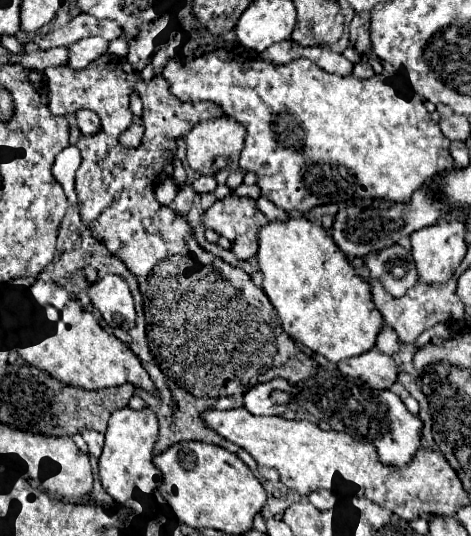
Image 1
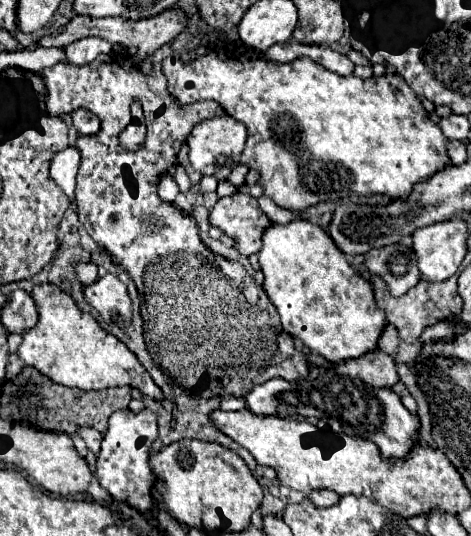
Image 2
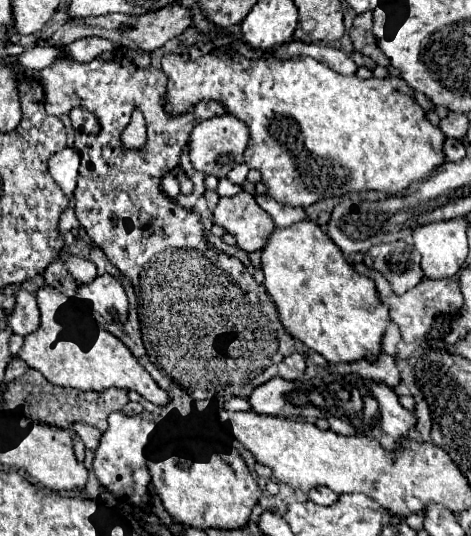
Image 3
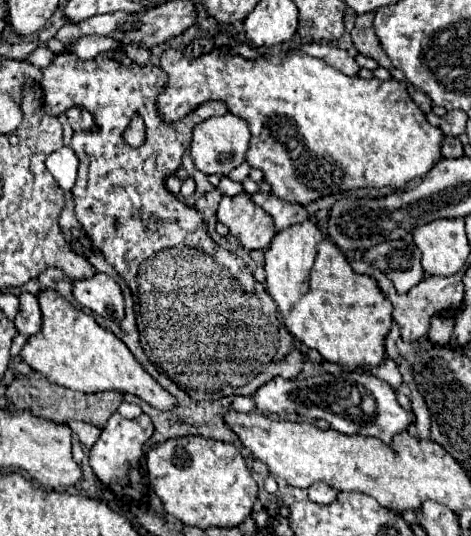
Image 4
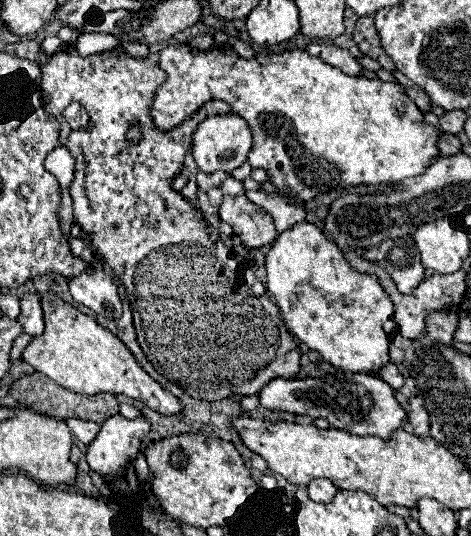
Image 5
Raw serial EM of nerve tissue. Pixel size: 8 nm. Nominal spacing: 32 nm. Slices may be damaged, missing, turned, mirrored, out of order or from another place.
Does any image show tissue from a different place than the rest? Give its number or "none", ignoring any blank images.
none

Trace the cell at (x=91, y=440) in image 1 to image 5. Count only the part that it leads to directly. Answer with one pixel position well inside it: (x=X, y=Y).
(x=86, y=431)

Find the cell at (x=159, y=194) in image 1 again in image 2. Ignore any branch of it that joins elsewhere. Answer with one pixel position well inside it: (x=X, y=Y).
(x=168, y=190)

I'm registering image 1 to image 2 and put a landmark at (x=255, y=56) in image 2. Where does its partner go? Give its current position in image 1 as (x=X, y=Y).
(x=255, y=56)

